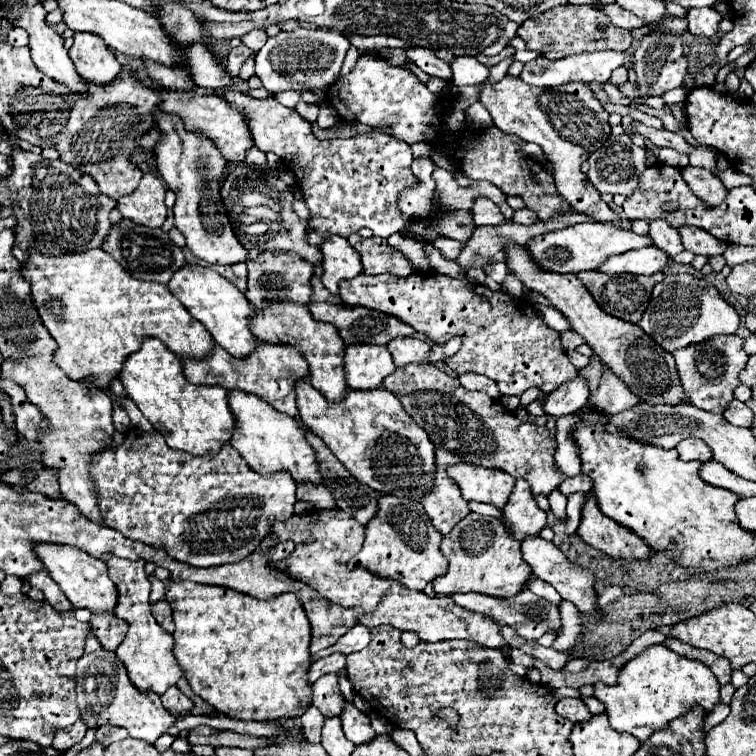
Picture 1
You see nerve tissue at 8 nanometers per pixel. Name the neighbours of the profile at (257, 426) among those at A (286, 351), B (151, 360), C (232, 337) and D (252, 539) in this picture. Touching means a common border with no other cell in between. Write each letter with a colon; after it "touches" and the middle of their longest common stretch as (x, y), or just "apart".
A: touches (263, 400)
B: touches (231, 414)
C: apart
D: touches (256, 470)

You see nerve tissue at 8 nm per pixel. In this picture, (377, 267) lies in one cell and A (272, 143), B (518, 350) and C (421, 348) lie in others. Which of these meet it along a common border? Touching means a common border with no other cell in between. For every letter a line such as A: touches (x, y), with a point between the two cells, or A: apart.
A: touches (380, 236)
B: touches (389, 274)
C: apart

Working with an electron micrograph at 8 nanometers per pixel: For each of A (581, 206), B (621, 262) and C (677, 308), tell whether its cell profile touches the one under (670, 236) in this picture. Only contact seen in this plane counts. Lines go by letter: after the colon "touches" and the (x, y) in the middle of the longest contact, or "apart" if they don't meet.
A: apart
B: touches (663, 250)
C: apart

